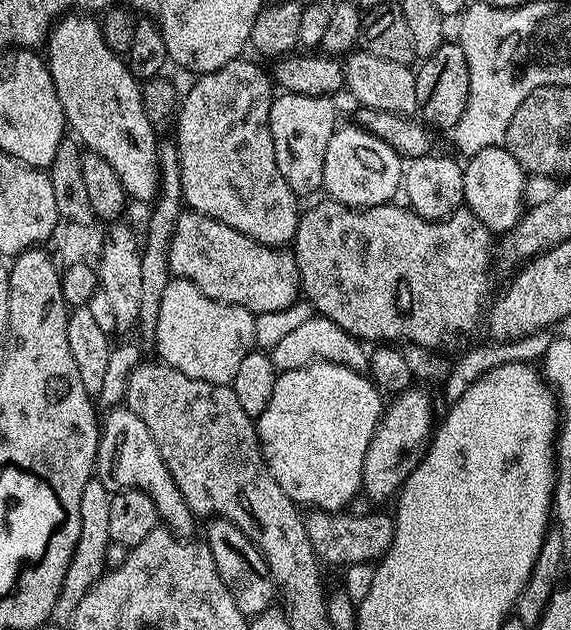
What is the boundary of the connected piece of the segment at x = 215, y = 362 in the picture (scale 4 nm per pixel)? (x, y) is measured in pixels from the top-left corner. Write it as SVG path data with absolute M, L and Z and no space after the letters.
M173 278L162 293L162 306L158 306L154 347L163 363L190 378L231 385L242 358L256 348L255 325L256 316L250 310L237 304L215 301L191 281Z

